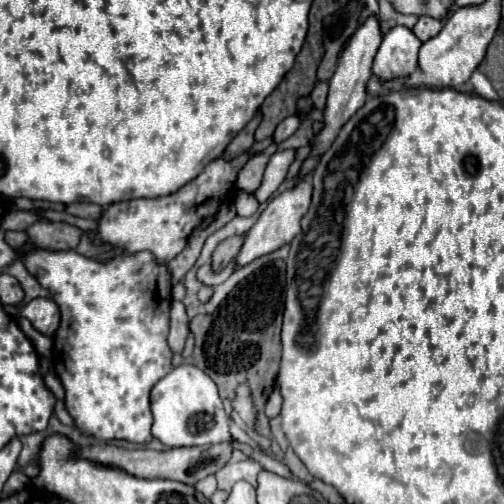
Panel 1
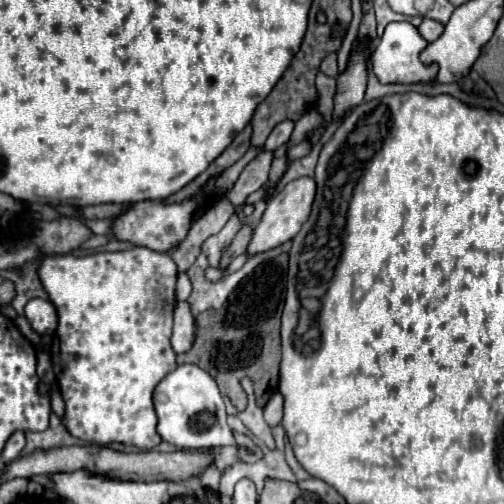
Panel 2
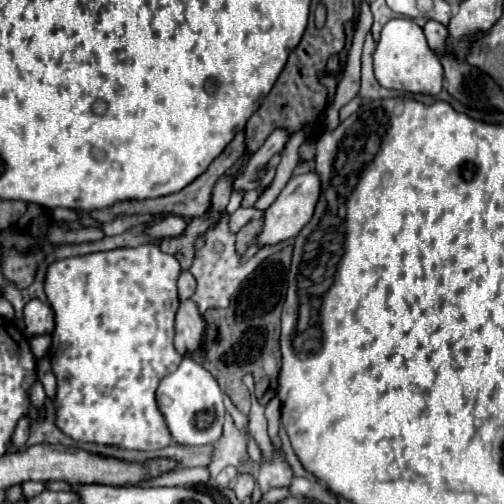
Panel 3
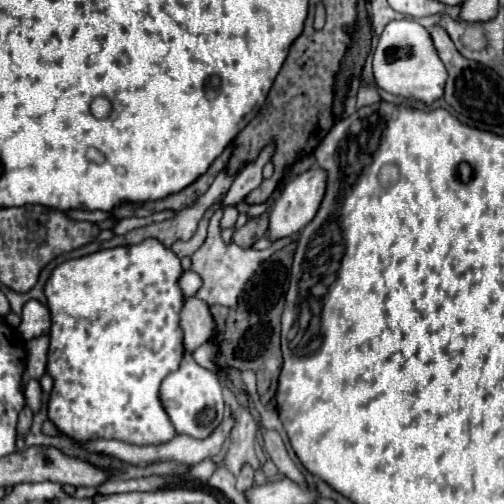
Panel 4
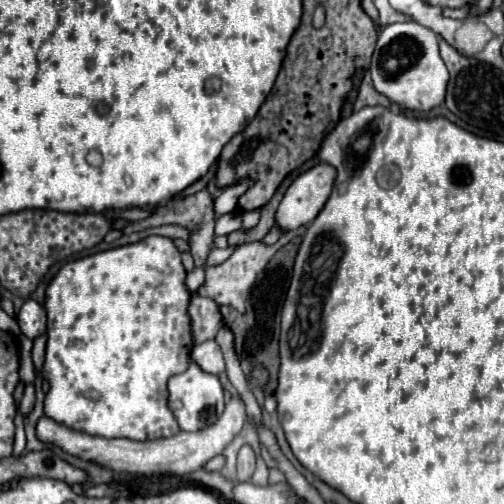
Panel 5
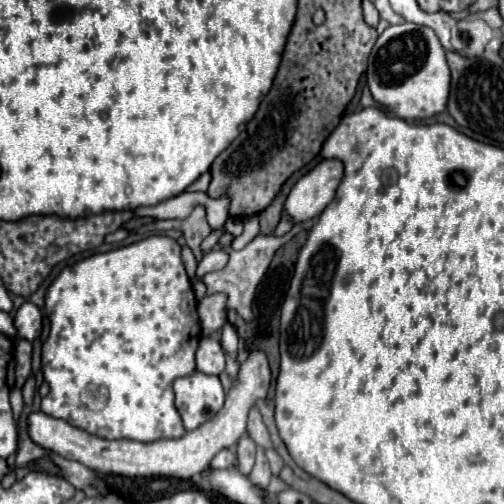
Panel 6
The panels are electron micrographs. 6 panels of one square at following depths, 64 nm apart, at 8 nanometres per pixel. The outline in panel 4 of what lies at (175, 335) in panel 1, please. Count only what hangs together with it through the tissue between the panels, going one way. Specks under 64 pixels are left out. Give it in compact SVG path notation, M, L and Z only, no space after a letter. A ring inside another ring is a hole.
M192 296L186 298L182 308L182 330L184 330L184 350L194 352L198 346L208 342L212 338L214 316L210 312L210 306L204 304L200 298Z

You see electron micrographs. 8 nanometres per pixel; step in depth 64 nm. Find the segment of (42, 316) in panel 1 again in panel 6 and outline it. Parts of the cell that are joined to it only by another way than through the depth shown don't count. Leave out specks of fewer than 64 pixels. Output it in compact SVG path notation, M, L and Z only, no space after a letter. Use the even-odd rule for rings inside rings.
M24 302L14 316L14 328L16 328L16 338L28 342L38 338L42 330L42 312L38 310L38 306L34 306L32 302Z

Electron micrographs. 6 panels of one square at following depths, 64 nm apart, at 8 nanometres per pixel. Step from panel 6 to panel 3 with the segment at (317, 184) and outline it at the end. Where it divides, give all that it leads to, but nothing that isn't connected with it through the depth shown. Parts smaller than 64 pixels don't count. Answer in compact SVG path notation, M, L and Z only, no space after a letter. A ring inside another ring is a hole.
M306 172L300 176L292 176L290 182L280 192L280 196L276 198L276 202L264 212L264 228L258 236L258 242L268 246L268 244L278 244L282 240L296 236L300 232L300 228L304 228L304 224L308 224L308 220L312 218L312 212L314 212L318 198L320 198L320 176L318 176L318 172Z

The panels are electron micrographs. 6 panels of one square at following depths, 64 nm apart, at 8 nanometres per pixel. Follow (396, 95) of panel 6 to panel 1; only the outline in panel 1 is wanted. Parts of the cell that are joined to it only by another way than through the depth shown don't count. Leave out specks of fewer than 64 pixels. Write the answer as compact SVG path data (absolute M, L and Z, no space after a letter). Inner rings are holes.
M406 26L390 28L376 52L372 72L382 80L410 76L418 70L418 48L422 42Z

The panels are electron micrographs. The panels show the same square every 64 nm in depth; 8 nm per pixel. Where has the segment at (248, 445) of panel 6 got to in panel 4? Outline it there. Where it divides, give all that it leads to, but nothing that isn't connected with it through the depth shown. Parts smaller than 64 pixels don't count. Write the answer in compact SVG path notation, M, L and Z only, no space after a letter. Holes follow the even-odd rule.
M244 464L238 478L236 478L236 488L240 492L244 492L246 488L250 488L254 484L254 468L250 464Z

